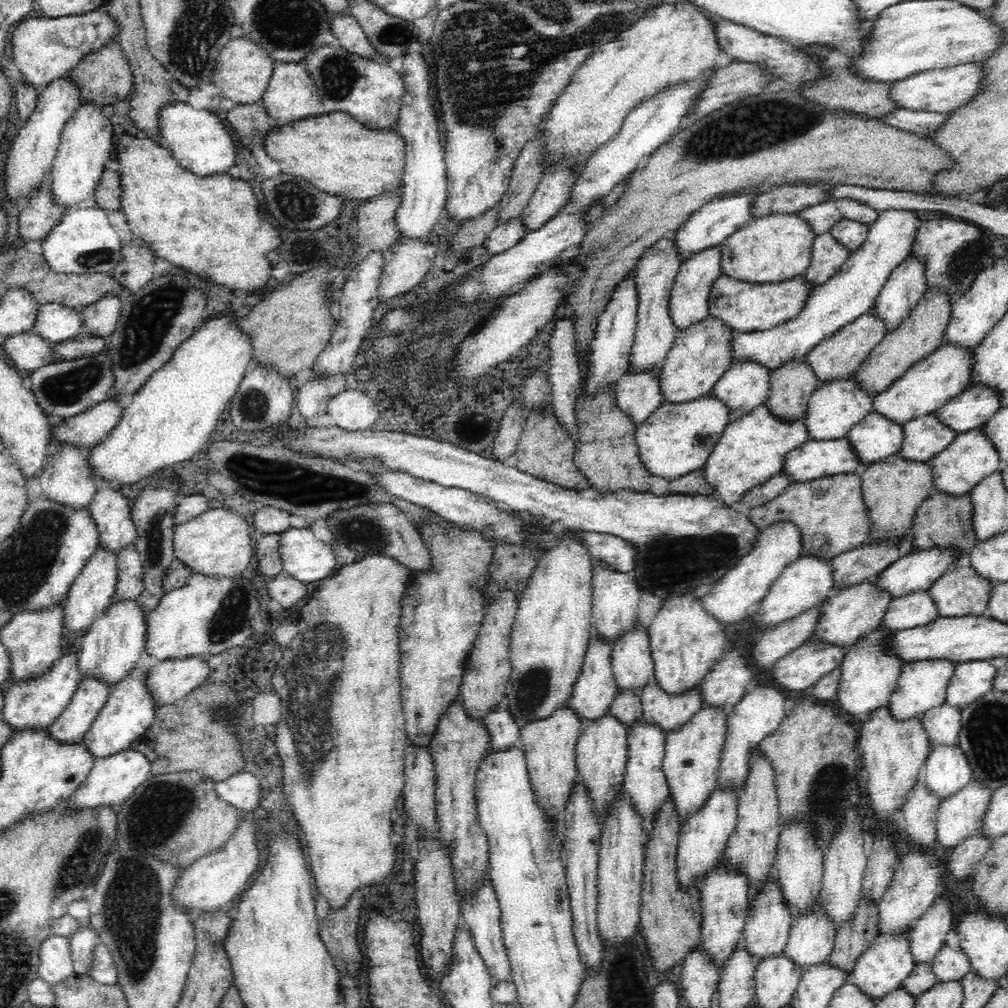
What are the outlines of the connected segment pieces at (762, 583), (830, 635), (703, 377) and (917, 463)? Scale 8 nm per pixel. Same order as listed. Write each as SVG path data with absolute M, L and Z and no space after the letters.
M786 519L770 523L758 531L757 541L751 554L737 562L736 566L728 570L710 592L702 597L704 607L712 611L724 626L738 623L746 616L754 615L780 573L801 555L803 555L803 538L800 527Z
M877 577L866 579L852 586L841 588L837 593L828 597L824 601L820 624L812 632L812 638L820 638L822 641L838 643L848 648L861 635L879 627L893 598L892 593L886 587L880 587L876 579Z
M709 315L676 334L660 370L664 399L684 402L711 392L724 372L734 364L734 346L738 332L720 318Z
M894 453L868 463L860 470L864 489L864 502L872 519L871 539L882 540L912 532L912 522L920 503L933 493L934 475L929 460L912 460Z

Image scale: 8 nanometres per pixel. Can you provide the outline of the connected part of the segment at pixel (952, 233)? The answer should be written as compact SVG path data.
M943 217L926 220L916 232L916 240L912 244L910 254L922 255L928 259L927 289L942 286L953 296L953 304L970 286L976 274L992 266L994 257L990 248L990 238L984 234L986 230L967 219Z

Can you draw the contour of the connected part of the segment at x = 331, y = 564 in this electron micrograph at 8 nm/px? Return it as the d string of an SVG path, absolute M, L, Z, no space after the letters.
M287 528L281 532L283 570L300 582L314 582L334 574L338 566L334 547L322 542L311 528Z

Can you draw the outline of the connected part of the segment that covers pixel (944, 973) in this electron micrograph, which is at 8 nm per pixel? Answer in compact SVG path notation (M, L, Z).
M945 943L935 952L932 963L936 982L962 980L964 974L971 969L968 953L962 947L952 948L950 944Z

